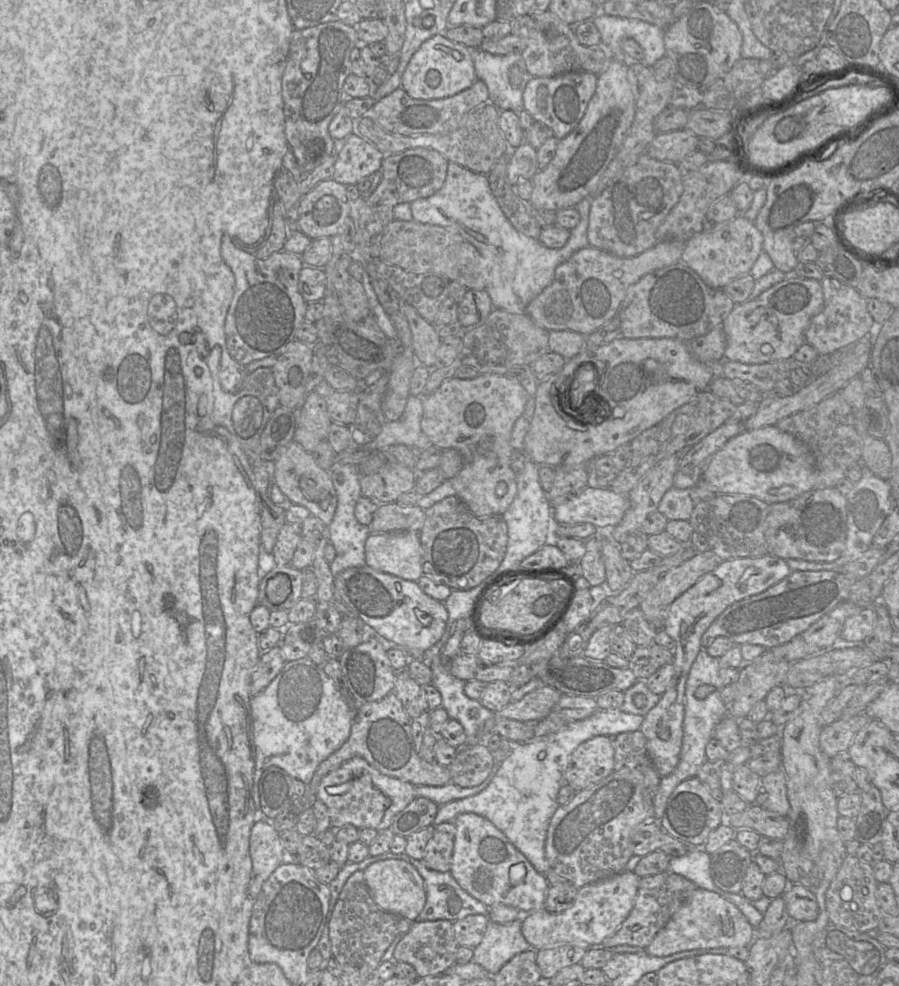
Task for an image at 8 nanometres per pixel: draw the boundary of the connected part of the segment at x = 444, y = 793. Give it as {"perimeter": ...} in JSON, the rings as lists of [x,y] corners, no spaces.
{"perimeter":[[[495,762],[488,777],[478,786],[464,788],[453,783],[444,786],[416,786],[416,797],[427,798],[441,806],[451,801],[476,795],[489,785],[497,773],[500,764],[501,762]]]}

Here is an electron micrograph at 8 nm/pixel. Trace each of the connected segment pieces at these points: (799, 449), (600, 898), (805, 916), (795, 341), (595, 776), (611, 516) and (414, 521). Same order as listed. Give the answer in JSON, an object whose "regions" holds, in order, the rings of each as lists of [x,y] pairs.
{"regions":[[[[776,426],[744,431],[726,442],[706,465],[701,480],[719,494],[745,494],[768,504],[786,502],[815,489],[816,465],[809,448]]],[[[624,870],[585,885],[578,889],[574,904],[561,913],[552,914],[545,908],[522,913],[522,934],[534,950],[553,948],[562,944],[583,945],[586,951],[592,946],[601,946],[631,912],[639,882],[640,877],[634,871]]],[[[790,884],[780,896],[784,899],[789,916],[797,921],[813,921],[818,916],[815,895],[801,884]]],[[[796,277],[773,285],[755,299],[736,304],[722,323],[727,342],[725,361],[763,364],[793,357],[806,343],[806,329],[823,303],[820,281]]],[[[600,735],[581,743],[569,757],[564,783],[580,791],[610,775],[614,771],[612,739]]],[[[588,485],[563,503],[552,506],[553,524],[590,523],[599,531],[608,531],[621,522],[629,506],[627,495]]],[[[397,502],[379,504],[368,529],[371,534],[398,531],[419,533],[424,520],[425,510],[419,506],[402,506]]]]}

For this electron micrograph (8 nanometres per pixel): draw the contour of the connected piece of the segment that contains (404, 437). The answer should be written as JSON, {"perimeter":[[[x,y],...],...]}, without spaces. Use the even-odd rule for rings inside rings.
{"perimeter":[[[410,395],[401,417],[396,421],[386,421],[380,434],[359,450],[383,451],[389,446],[403,444],[425,450],[433,444],[421,430],[423,397]]]}

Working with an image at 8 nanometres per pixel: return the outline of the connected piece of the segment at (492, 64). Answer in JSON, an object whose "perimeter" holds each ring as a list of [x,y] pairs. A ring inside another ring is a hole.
{"perimeter":[[[480,49],[473,51],[476,77],[488,87],[489,102],[500,111],[521,112],[524,109],[524,90],[534,77],[528,72],[522,54],[494,55]],[[514,65],[525,71],[519,87],[513,87],[510,83],[509,72]]]}

